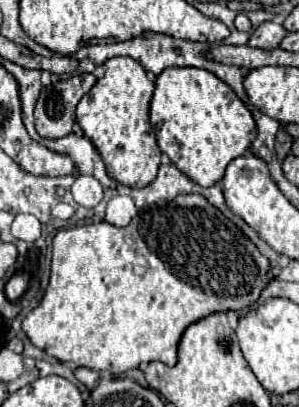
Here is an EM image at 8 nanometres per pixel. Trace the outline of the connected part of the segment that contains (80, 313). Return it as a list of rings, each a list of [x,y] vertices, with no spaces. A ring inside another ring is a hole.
[[[178,195],[172,201],[170,221],[164,219],[164,215],[154,221],[154,229],[160,227],[156,229],[156,235],[170,235],[162,241],[168,243],[168,267],[146,245],[138,227],[140,217],[132,219],[132,223],[122,229],[100,221],[58,231],[52,241],[50,281],[46,293],[40,305],[22,321],[22,331],[28,339],[62,363],[72,361],[76,367],[88,367],[94,371],[112,369],[114,375],[150,361],[162,361],[172,367],[178,361],[178,341],[190,323],[214,311],[238,311],[260,297],[260,291],[266,287],[266,279],[262,281],[260,275],[266,277],[270,269],[268,259],[262,257],[256,245],[202,195]],[[164,225],[170,225],[170,231],[164,231]]]

